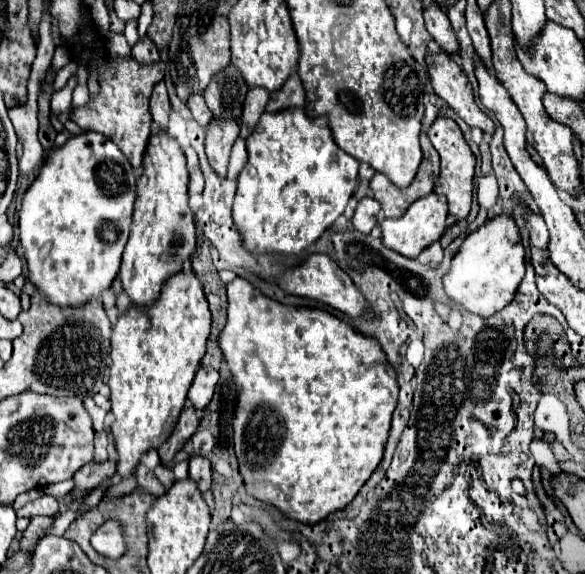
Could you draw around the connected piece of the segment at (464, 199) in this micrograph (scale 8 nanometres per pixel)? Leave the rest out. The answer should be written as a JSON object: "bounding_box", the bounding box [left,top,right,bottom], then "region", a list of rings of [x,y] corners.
{"bounding_box":[428,116,476,222],"region":[[[440,116],[428,130],[428,138],[432,142],[432,146],[436,148],[436,152],[440,154],[440,160],[442,160],[442,166],[440,166],[440,178],[434,186],[434,192],[436,194],[442,194],[446,196],[448,200],[448,214],[460,222],[460,220],[466,220],[468,212],[470,212],[470,202],[472,202],[472,186],[474,186],[474,164],[476,164],[476,158],[474,154],[470,152],[458,124],[450,118],[444,118]]]}

